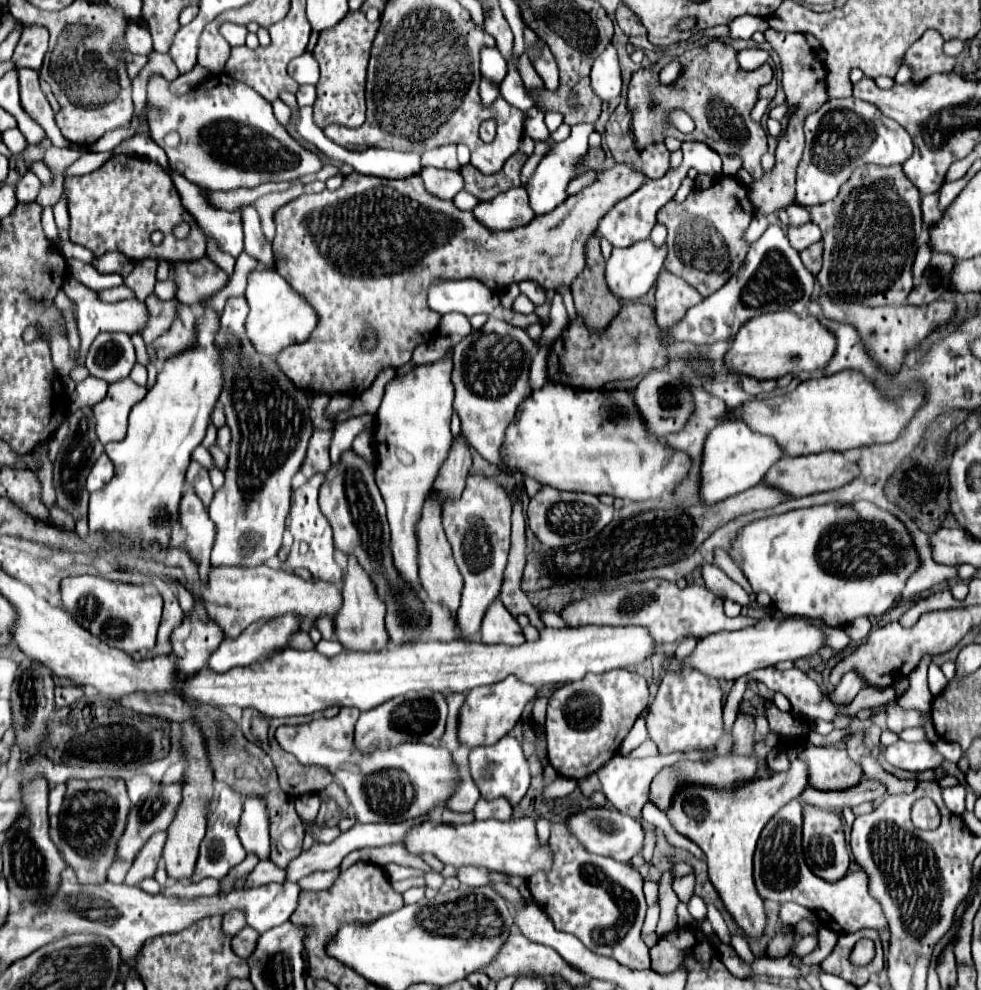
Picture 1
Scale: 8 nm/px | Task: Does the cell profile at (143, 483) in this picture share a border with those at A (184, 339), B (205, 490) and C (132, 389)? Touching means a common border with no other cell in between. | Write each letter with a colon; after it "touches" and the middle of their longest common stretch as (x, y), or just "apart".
A: touches (183, 348)
B: touches (185, 471)
C: touches (127, 422)

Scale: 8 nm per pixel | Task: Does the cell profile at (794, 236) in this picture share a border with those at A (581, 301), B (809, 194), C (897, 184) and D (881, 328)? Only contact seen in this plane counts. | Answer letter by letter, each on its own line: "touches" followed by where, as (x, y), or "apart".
A: apart
B: apart
C: touches (820, 229)
D: apart

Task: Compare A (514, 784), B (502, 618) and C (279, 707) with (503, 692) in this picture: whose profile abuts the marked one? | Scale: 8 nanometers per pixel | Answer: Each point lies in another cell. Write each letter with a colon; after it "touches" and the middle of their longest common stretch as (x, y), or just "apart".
A: touches (490, 744)
B: apart
C: touches (505, 678)

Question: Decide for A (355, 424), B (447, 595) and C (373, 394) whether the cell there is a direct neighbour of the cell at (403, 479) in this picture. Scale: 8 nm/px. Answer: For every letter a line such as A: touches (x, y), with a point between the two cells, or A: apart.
A: touches (373, 424)
B: touches (416, 534)
C: touches (383, 394)

